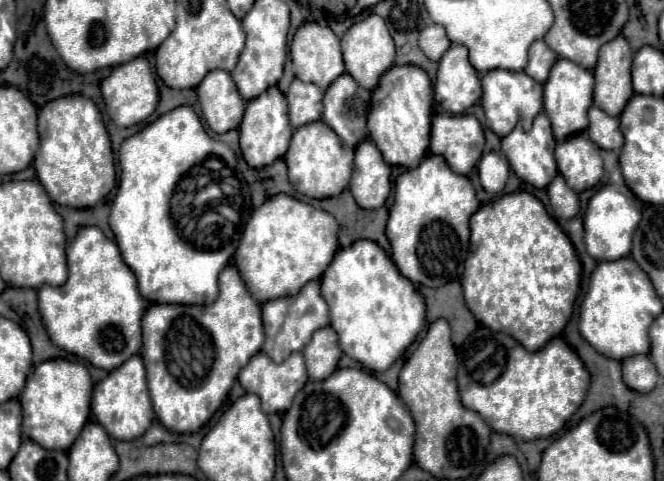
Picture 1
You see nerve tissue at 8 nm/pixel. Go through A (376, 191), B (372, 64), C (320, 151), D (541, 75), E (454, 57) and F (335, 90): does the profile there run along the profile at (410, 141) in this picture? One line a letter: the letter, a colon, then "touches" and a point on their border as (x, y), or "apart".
A: touches (379, 151)
B: touches (381, 76)
C: apart
D: apart
E: touches (433, 93)
F: touches (368, 114)

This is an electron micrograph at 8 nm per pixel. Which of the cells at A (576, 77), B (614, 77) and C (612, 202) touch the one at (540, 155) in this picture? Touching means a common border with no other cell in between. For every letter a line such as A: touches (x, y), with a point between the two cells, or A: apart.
A: touches (551, 126)
B: apart
C: apart

